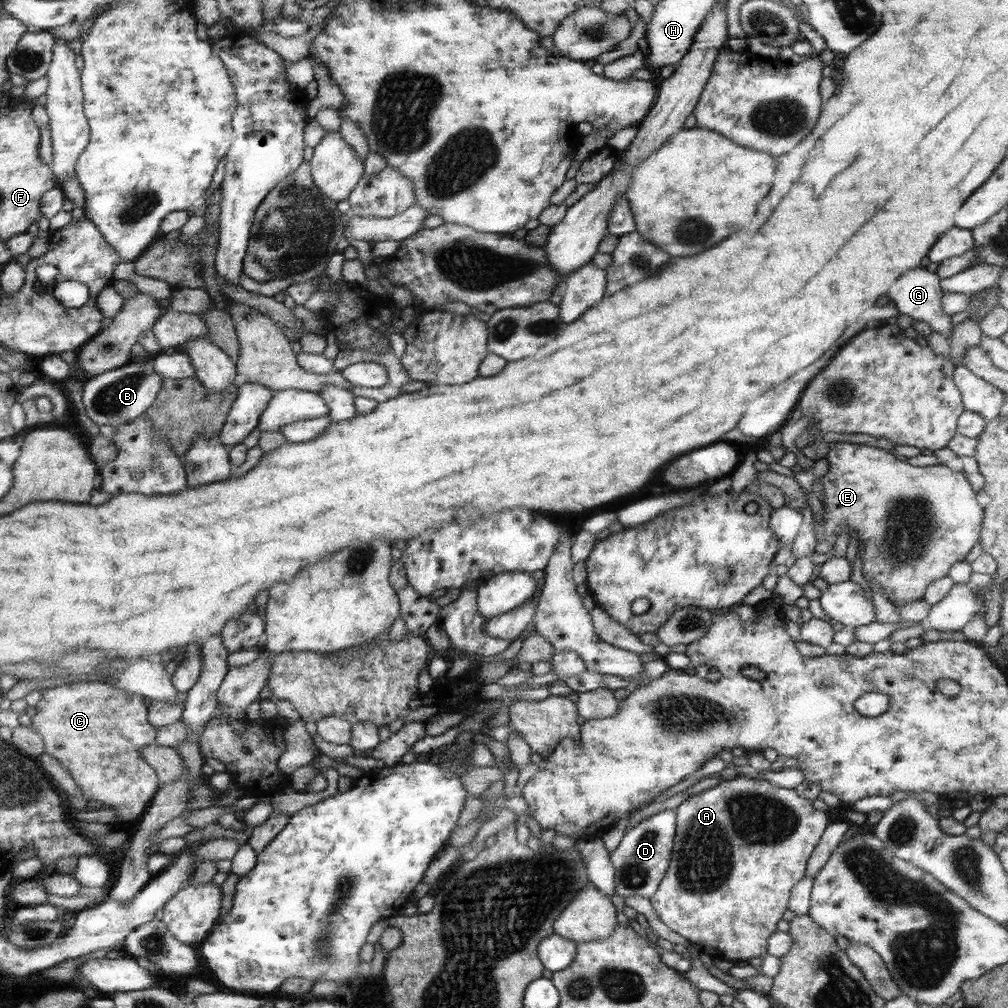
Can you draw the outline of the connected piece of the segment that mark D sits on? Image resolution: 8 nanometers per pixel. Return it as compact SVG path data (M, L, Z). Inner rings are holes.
M665 809L641 820L628 831L614 850L608 852L613 869L614 892L622 897L642 896L651 898L659 888L660 880L667 872L672 842L675 840L676 813Z

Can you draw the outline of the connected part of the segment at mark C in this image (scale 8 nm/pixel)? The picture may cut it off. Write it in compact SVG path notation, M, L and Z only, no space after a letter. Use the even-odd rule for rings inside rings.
M73 680L43 692L43 700L36 707L37 713L32 717L31 724L45 739L45 754L61 760L61 766L81 786L87 801L102 802L103 808L115 811L118 818L116 826L122 827L132 820L138 820L161 785L156 772L141 758L141 752L138 752L142 746L155 742L156 738L156 729L147 719L148 708L143 704L143 696L127 694L98 680Z

